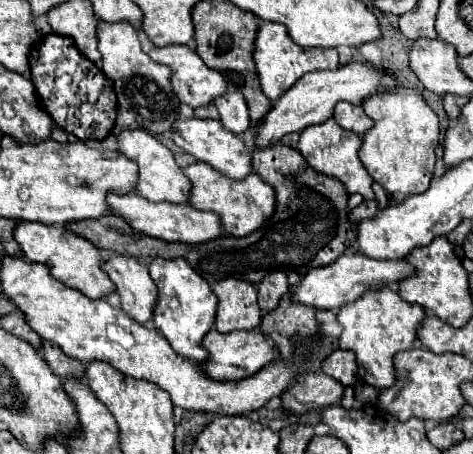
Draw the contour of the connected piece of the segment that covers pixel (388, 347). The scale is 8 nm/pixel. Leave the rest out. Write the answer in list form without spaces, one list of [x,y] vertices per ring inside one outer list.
[[[388,286],[380,288],[378,292],[366,292],[352,304],[344,304],[338,314],[338,322],[344,326],[340,336],[340,348],[352,350],[358,360],[358,378],[364,384],[374,388],[390,388],[396,382],[394,370],[394,356],[402,350],[410,350],[416,342],[416,332],[420,322],[424,322],[426,312],[420,304],[410,304],[392,292]]]

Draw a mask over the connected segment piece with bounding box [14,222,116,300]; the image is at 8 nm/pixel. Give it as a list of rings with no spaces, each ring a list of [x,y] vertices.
[[[18,222],[14,230],[14,238],[28,260],[46,264],[52,276],[56,276],[66,286],[72,286],[84,292],[90,300],[98,300],[116,292],[116,286],[108,278],[108,274],[102,270],[102,264],[106,260],[102,256],[102,250],[96,248],[92,242],[72,234],[70,230],[64,230],[64,226],[60,228],[60,226],[48,226],[42,222]]]

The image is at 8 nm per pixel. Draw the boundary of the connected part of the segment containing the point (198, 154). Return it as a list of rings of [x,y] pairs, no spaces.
[[[178,120],[174,126],[174,142],[188,154],[192,154],[196,160],[210,164],[224,176],[232,180],[244,180],[252,172],[252,152],[246,148],[240,136],[232,134],[230,130],[224,130],[220,120]]]

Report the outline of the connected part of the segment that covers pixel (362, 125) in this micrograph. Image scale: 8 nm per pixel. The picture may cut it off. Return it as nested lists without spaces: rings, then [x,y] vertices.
[[[340,102],[336,104],[334,108],[334,120],[350,130],[350,132],[356,132],[356,134],[366,134],[366,130],[370,130],[374,124],[372,120],[364,114],[364,110],[360,110],[360,106],[352,106],[350,102]]]

